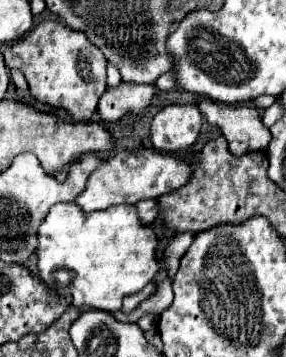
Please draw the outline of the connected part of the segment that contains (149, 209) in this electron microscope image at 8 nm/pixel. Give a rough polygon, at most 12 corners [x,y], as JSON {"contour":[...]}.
{"contour":[[157,199],[137,203],[143,223],[153,223],[157,217]]}

